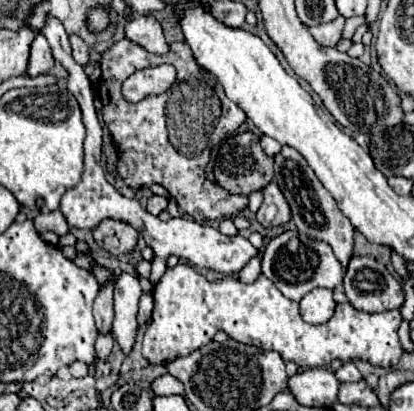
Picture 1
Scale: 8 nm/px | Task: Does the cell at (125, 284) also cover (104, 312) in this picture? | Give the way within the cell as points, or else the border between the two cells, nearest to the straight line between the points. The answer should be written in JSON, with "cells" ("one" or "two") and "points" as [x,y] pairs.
{"cells":"two","points":[[111,334],[113,330],[113,321],[115,316],[113,303],[114,280]]}

